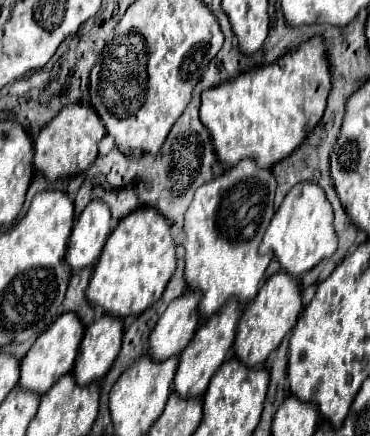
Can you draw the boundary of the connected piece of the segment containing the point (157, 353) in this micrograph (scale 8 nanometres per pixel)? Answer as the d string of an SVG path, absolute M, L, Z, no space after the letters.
M185 292L181 298L169 304L159 318L157 326L149 334L149 356L153 360L165 360L179 356L193 338L199 322L199 292Z

